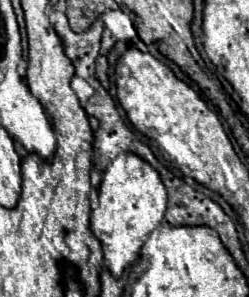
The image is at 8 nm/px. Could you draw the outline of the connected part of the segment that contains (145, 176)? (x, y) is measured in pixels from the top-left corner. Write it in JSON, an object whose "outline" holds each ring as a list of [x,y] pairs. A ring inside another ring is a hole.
{"outline":[[[122,154],[106,168],[98,192],[98,206],[92,210],[90,228],[102,244],[104,264],[114,278],[140,258],[140,248],[150,232],[160,226],[166,212],[166,188],[158,172],[136,154]]]}

